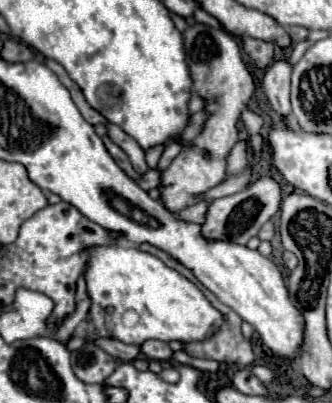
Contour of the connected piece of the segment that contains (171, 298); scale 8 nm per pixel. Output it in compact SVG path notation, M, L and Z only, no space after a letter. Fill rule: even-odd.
M98 246L88 252L88 266L86 266L86 284L88 294L92 298L90 316L88 316L88 338L104 338L112 336L126 344L142 344L150 338L172 342L202 342L208 340L224 322L224 314L218 312L202 294L202 290L184 278L174 268L168 268L160 258L146 254L136 248L122 248L122 246ZM134 310L138 314L138 322L134 326L126 326L122 322L124 312Z

